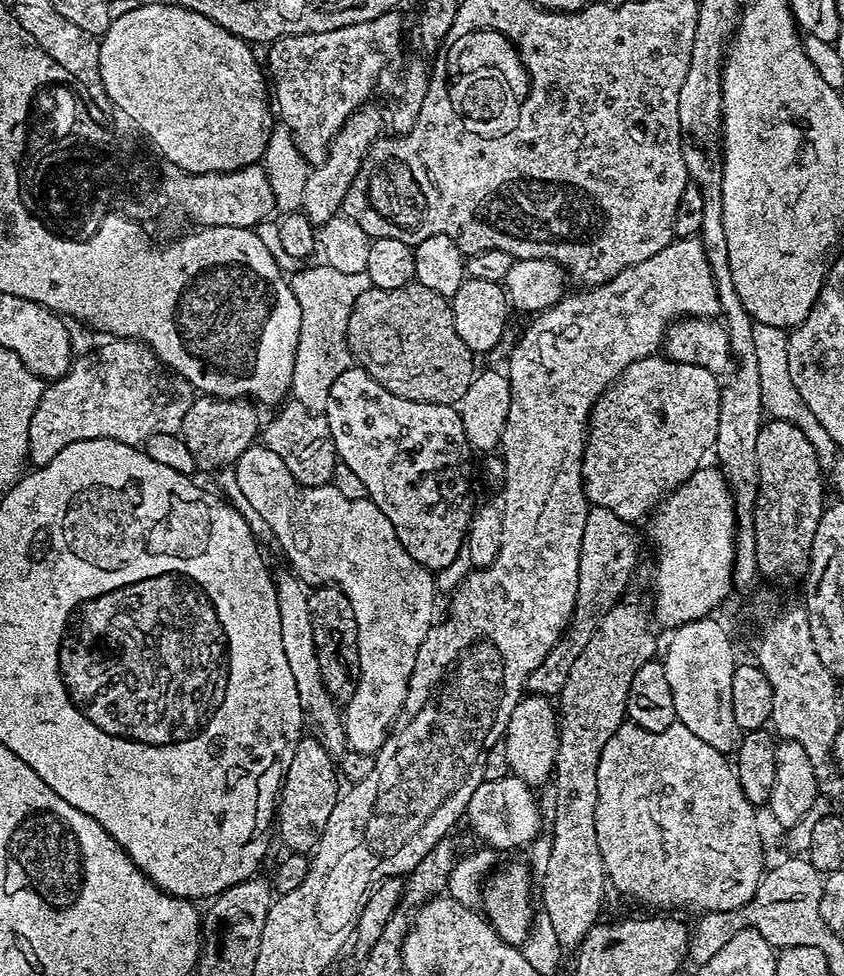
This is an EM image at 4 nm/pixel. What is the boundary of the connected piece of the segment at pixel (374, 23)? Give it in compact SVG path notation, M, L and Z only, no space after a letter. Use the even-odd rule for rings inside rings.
M396 10L384 12L373 20L342 26L338 30L326 30L322 34L282 36L273 39L267 45L266 72L270 77L270 92L274 97L274 108L278 113L279 123L289 127L297 149L309 165L320 165L327 158L328 148L342 130L343 124L373 99L372 91L375 90L384 67L400 52L400 39L404 36L404 20L398 13Z

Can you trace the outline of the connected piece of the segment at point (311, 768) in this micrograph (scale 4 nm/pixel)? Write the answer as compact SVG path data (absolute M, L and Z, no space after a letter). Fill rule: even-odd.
M302 738L294 750L294 758L290 758L290 766L284 775L284 785L280 787L278 807L274 817L275 827L280 828L280 840L292 854L308 854L322 838L322 830L326 830L326 821L330 813L340 801L342 787L338 775L337 761L326 751L319 740Z

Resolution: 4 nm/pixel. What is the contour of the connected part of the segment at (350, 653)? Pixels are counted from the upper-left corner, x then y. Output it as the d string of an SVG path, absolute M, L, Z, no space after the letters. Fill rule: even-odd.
M335 585L315 587L309 593L308 601L314 626L314 646L318 650L318 668L324 685L337 702L347 702L360 681L358 622L354 618L354 608L344 592Z

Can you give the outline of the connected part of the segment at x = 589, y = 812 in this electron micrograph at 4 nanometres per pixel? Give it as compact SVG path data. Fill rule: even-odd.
M629 598L619 601L604 616L604 620L590 640L582 655L575 661L558 695L558 733L559 750L556 752L554 784L554 820L552 822L552 842L546 860L544 890L542 898L548 912L547 923L552 925L561 947L574 950L581 944L590 929L601 919L606 890L608 891L605 860L598 845L597 806L598 806L598 763L602 750L610 738L626 722L630 685L640 666L655 659L658 644L652 630L652 618L647 610L636 600Z

